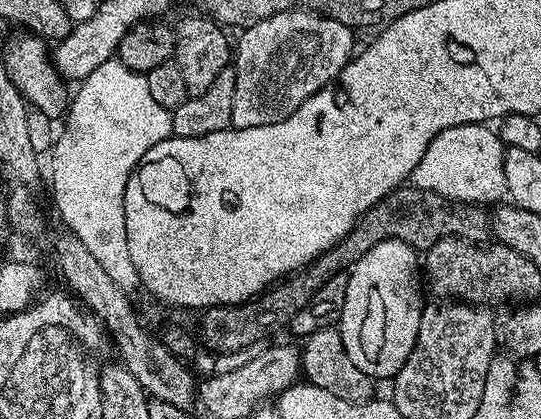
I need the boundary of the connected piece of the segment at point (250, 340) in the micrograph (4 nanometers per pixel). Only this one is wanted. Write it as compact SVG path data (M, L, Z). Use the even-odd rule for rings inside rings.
M403 184L388 196L381 198L363 218L358 220L358 223L348 232L348 236L344 236L344 240L340 240L328 252L321 254L311 266L305 266L303 270L297 270L289 278L275 282L270 289L265 290L258 297L252 298L248 302L241 302L238 306L207 306L205 310L201 311L199 317L202 319L198 322L197 341L203 351L204 349L211 350L214 354L238 354L241 350L248 349L249 346L257 347L259 344L265 343L267 341L265 338L269 334L276 333L281 326L282 329L289 327L292 316L296 316L296 312L300 312L300 308L304 308L308 304L308 300L312 300L312 296L316 296L316 292L320 292L320 288L324 288L324 284L328 284L328 280L332 280L332 276L349 271L354 262L360 260L360 256L364 256L364 252L368 252L368 248L380 244L385 238L395 238L406 242L419 252L429 250L432 244L436 244L442 238L460 238L463 242L475 244L485 243L491 237L492 231L490 214L482 210L485 209L478 204L456 202L431 190L421 190L419 186Z

